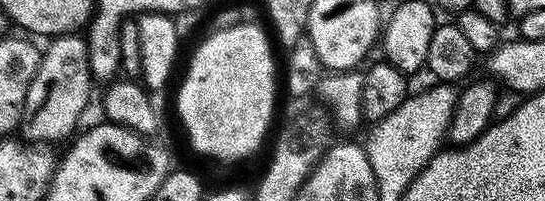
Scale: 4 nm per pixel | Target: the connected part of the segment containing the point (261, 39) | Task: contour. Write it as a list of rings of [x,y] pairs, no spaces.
[[[248,20],[233,28],[211,30],[208,33],[208,38],[191,54],[187,75],[179,86],[179,99],[175,102],[192,148],[219,162],[239,162],[249,157],[262,144],[271,126],[271,113],[275,110],[277,66],[275,70],[275,58],[271,55],[272,39],[266,29],[263,31],[261,27],[254,26],[253,22]]]

